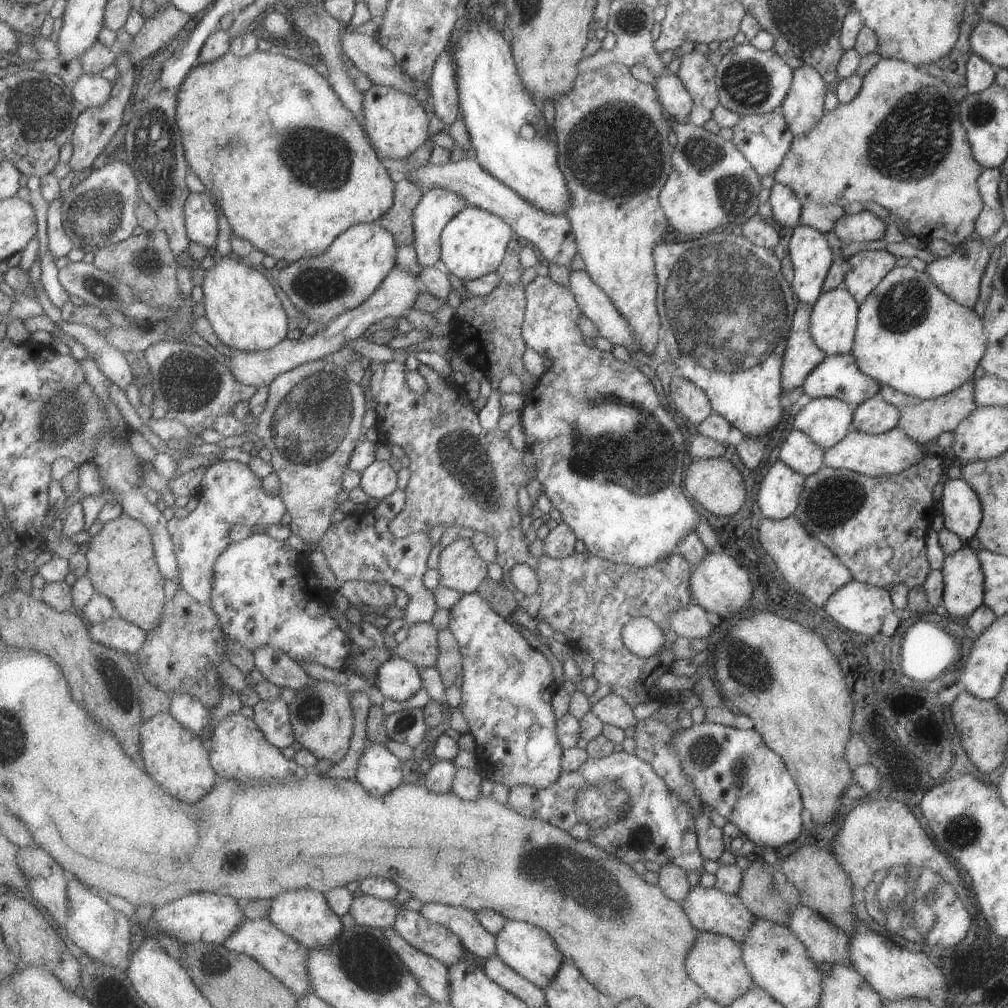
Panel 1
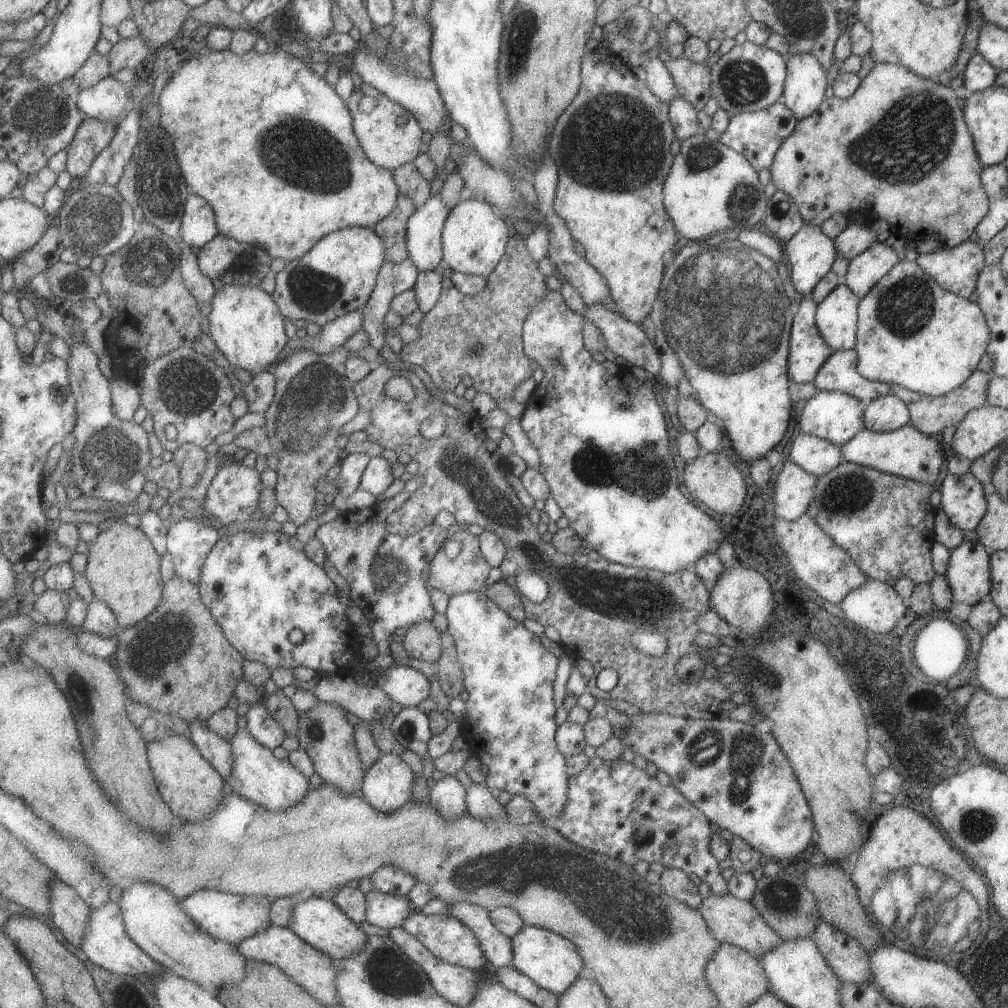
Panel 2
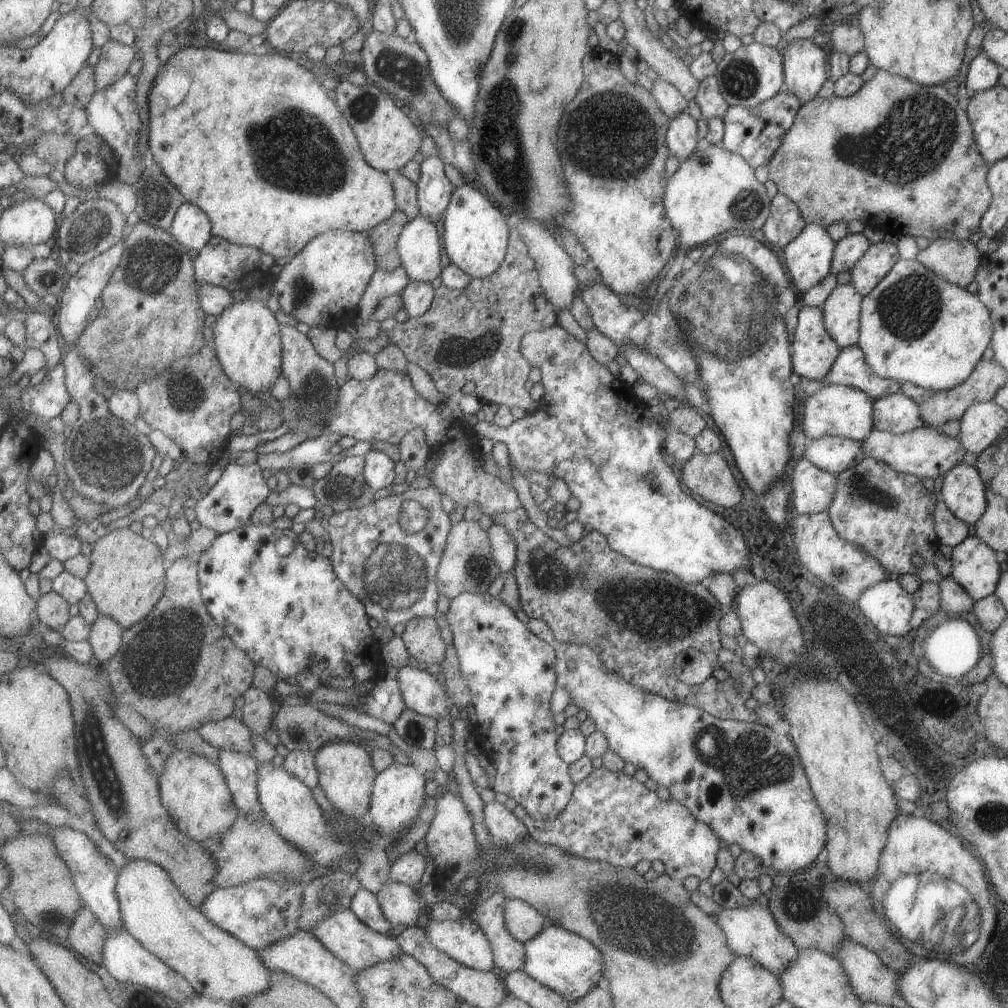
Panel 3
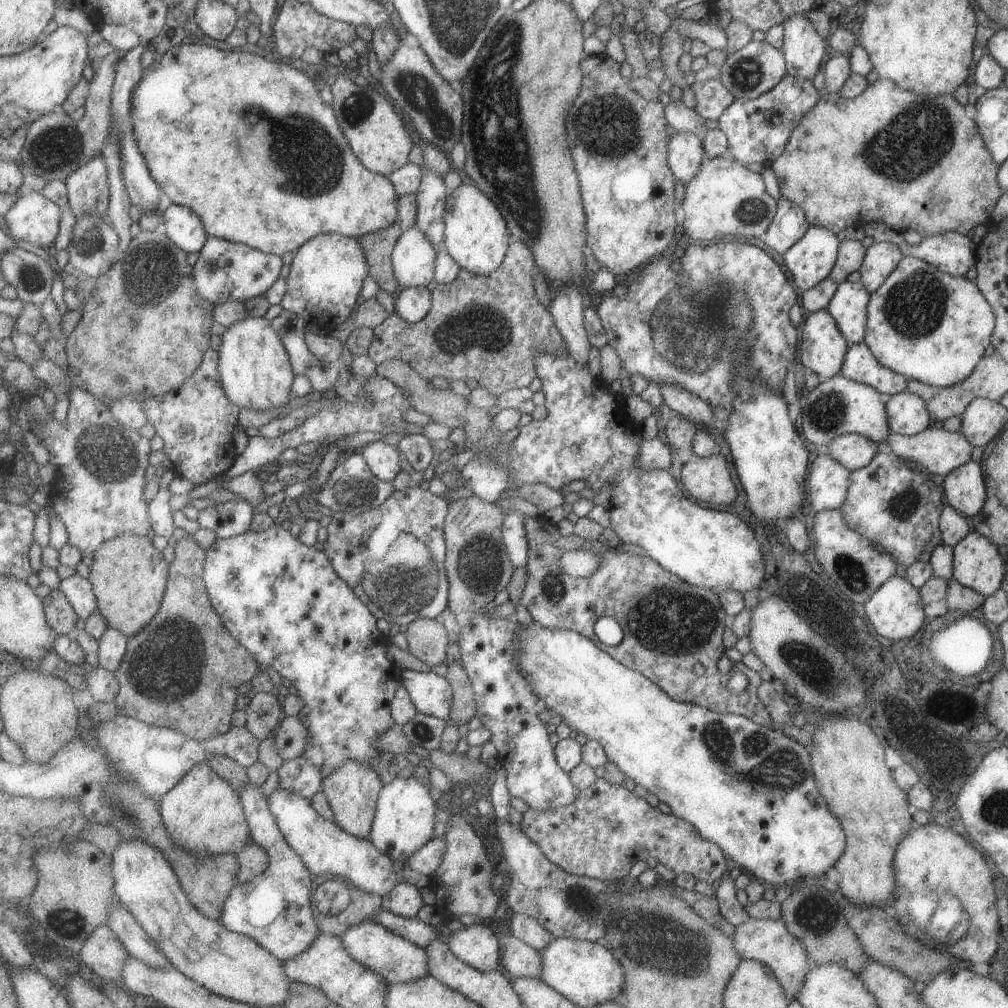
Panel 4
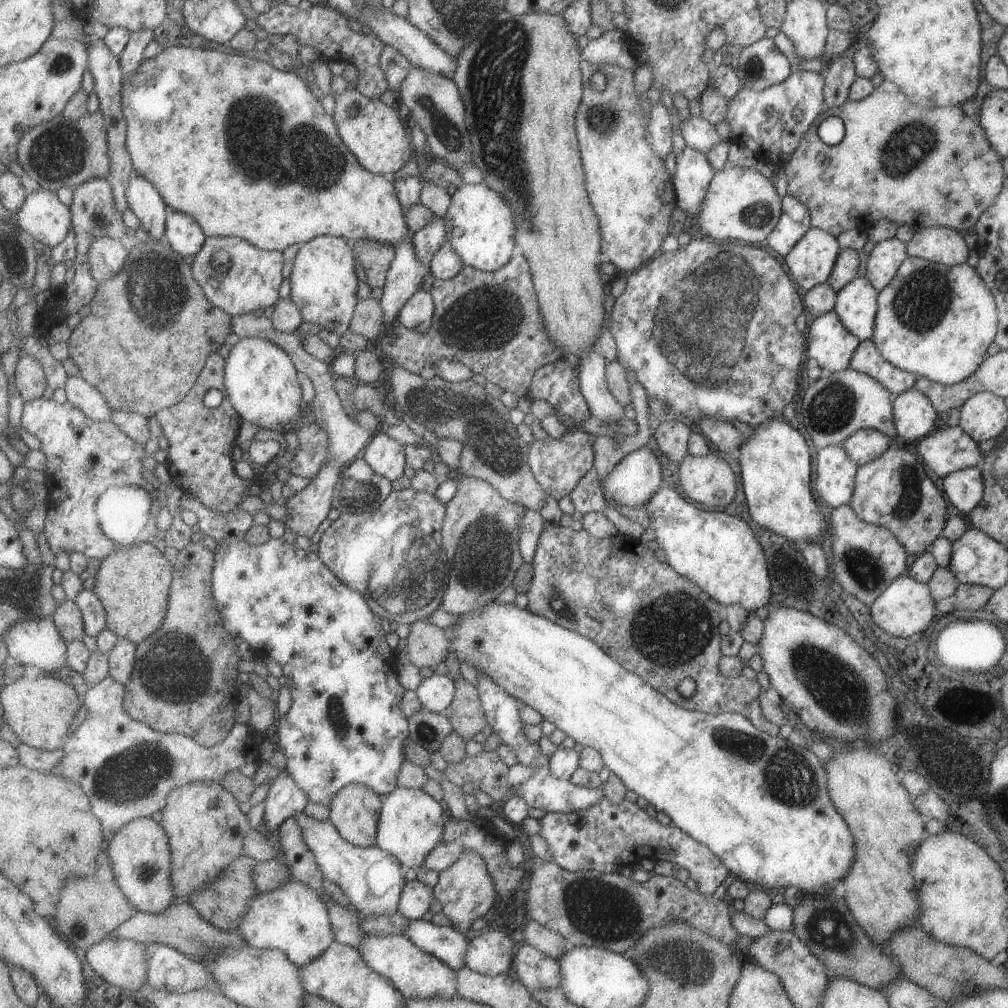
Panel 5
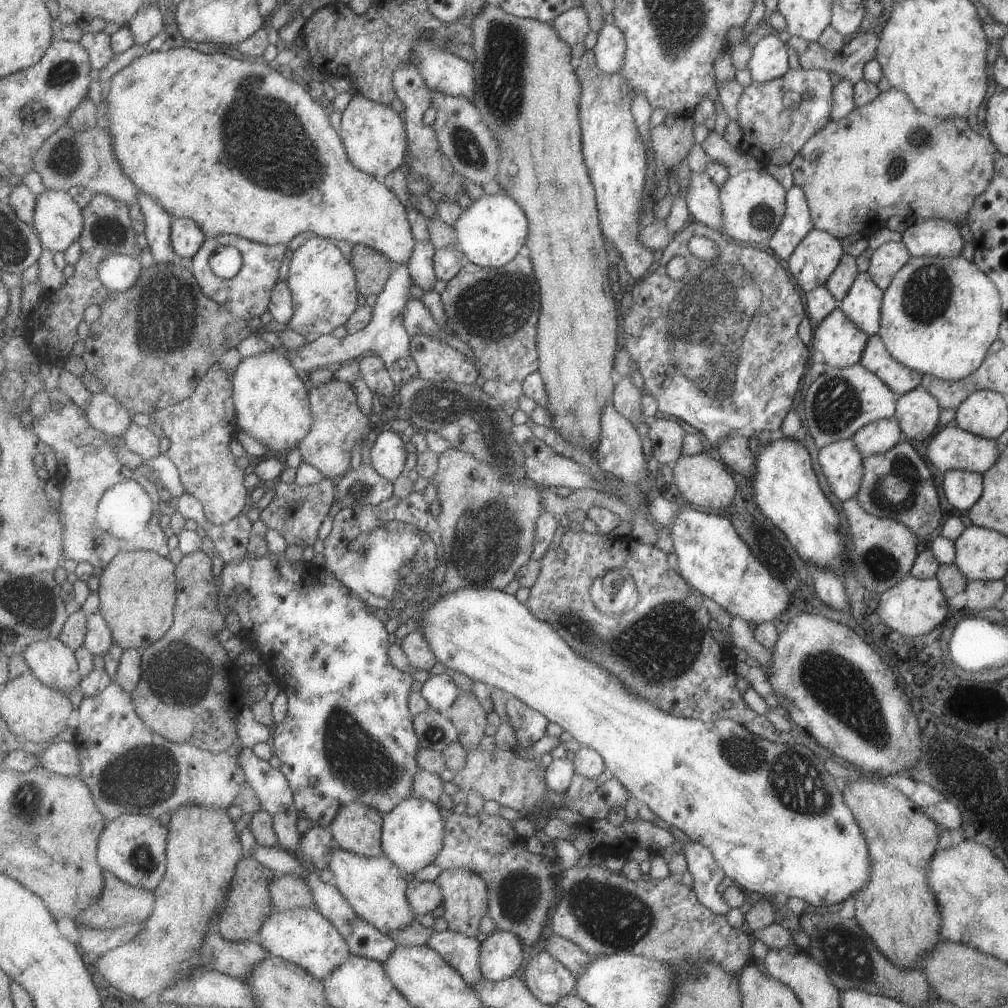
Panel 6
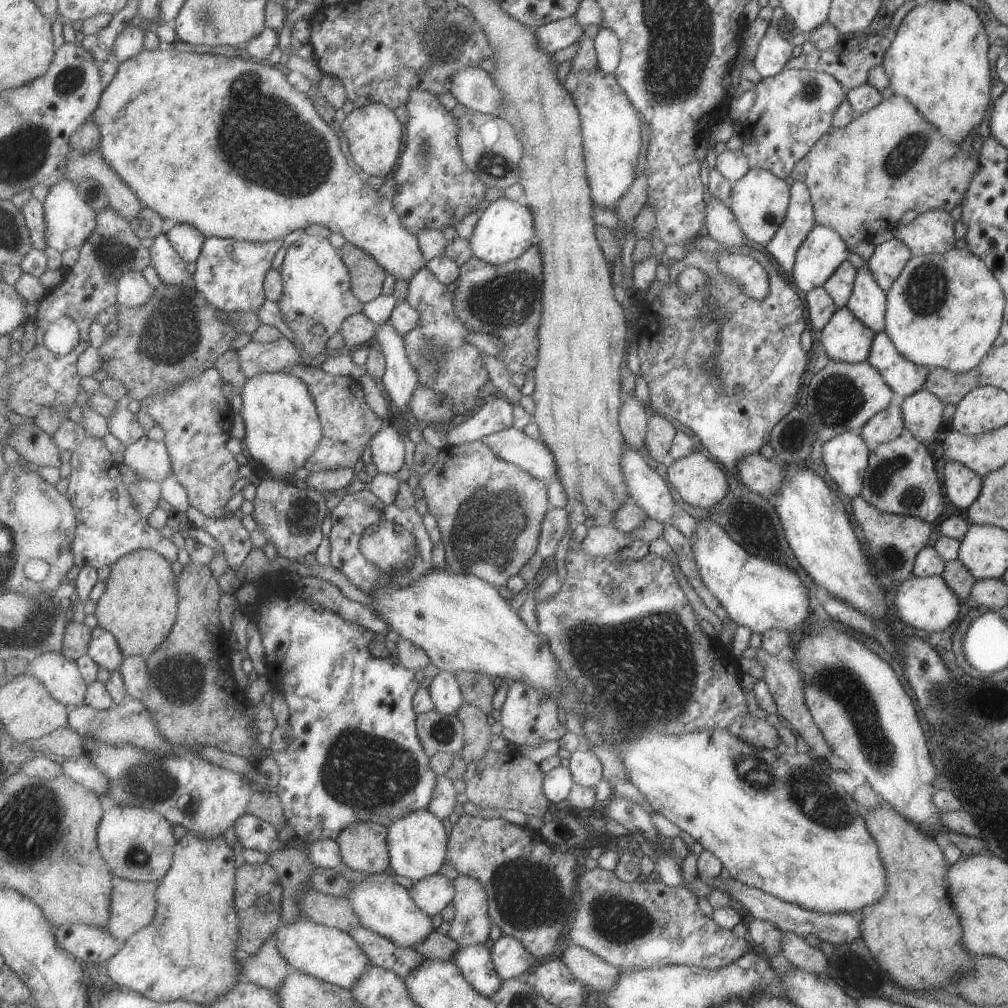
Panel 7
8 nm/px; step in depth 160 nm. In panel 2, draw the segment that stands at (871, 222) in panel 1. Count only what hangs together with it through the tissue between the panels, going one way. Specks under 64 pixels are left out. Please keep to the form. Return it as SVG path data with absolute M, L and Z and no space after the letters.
M866 223L846 226L833 240L836 256L845 258L848 262L867 250L876 241L875 234Z

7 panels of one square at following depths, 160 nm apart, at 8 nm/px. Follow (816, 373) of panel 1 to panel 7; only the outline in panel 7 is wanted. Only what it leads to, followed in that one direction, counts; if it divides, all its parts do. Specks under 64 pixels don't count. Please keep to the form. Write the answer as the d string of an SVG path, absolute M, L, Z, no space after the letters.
M884 330L874 334L867 361L897 396L906 397L921 389L929 371L899 354Z

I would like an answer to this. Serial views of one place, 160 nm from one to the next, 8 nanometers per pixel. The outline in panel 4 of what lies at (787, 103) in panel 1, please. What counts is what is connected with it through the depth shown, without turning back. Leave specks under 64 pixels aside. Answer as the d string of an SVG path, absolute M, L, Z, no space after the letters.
M806 13L792 14L782 22L786 74L812 80L821 66L827 40L815 29Z

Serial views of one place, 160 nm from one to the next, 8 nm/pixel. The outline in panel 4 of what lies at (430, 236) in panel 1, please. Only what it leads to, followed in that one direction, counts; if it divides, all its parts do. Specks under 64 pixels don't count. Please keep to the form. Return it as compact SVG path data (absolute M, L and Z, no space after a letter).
M419 227L403 231L392 254L400 291L429 286L436 278L437 257L435 245Z

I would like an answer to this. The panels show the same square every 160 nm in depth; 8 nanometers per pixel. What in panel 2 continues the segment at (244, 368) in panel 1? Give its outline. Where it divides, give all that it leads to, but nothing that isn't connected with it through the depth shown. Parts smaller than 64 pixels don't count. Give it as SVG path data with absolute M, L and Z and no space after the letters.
M364 308L361 311L351 311L329 322L323 327L323 332L319 336L305 336L303 338L293 336L273 367L297 349L315 349L320 353L332 353L337 347L344 345L348 338L362 329L363 321Z

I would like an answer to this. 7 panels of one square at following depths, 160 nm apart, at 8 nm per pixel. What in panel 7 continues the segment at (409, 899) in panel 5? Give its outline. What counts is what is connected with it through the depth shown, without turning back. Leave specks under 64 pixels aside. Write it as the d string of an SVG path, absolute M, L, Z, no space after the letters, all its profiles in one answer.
M436 874L414 882L410 889L414 901L430 916L439 914L454 902L456 895L455 881L443 874Z

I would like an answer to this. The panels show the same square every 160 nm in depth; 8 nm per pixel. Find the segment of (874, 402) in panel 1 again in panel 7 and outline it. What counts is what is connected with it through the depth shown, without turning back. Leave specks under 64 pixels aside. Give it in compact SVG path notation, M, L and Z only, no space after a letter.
M922 388L903 397L900 405L904 427L918 441L935 436L942 421L944 404Z

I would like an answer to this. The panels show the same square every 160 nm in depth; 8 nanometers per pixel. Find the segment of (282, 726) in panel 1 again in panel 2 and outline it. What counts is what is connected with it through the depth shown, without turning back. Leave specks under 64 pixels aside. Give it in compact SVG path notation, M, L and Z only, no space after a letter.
M257 703L254 707L251 706L246 720L247 729L251 734L263 743L263 746L268 746L270 749L281 746L288 736L265 704Z

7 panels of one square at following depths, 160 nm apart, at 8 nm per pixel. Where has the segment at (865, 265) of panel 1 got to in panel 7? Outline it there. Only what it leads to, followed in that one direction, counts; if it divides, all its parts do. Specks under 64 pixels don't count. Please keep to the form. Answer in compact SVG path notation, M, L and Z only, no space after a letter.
M891 238L875 246L866 264L877 286L886 291L911 257L909 248L903 242Z

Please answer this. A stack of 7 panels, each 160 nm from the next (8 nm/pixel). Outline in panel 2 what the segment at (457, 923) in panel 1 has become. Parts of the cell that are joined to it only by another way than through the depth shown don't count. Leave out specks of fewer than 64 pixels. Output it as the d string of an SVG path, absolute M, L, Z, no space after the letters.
M465 901L448 905L447 913L456 916L475 931L488 961L495 967L514 966L514 942L495 926L491 918L492 911L486 906Z

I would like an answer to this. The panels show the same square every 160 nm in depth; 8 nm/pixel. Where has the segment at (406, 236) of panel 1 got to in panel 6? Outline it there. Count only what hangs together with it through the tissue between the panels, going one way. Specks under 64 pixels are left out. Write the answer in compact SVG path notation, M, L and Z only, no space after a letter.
M354 245L351 261L357 272L358 291L363 297L380 295L386 289L394 267L386 254L365 245Z

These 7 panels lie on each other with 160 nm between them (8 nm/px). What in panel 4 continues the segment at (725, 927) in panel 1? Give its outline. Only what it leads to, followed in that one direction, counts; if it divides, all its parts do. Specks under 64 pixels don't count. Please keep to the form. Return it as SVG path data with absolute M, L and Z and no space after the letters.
M751 919L734 928L732 945L741 959L760 962L771 969L779 981L787 1000L793 1001L801 990L811 967L805 947L798 938L789 934L782 919Z

